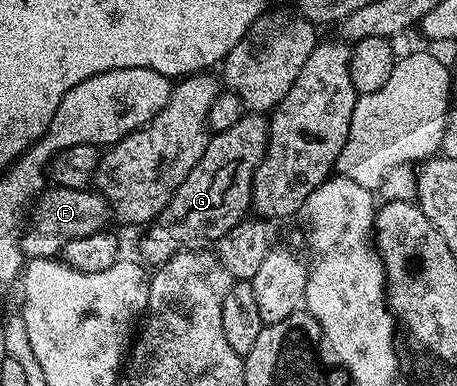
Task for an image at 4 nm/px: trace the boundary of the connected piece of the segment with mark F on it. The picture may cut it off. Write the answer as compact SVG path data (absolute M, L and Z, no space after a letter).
M50 187L43 192L42 196L35 200L32 206L34 212L34 226L27 228L22 234L22 251L27 258L31 257L52 257L57 258L63 247L72 239L84 239L84 235L96 235L111 224L112 214L110 204L106 202L101 193L90 189L60 189Z

